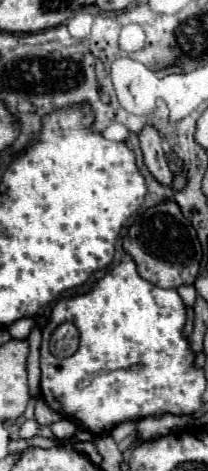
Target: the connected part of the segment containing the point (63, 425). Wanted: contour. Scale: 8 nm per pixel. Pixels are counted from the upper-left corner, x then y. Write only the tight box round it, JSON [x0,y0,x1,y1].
[51,420,73,440]

